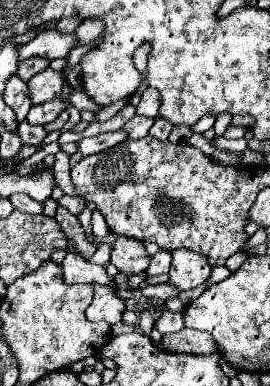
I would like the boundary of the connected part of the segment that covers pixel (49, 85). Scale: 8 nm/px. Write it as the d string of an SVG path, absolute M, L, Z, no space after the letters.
M46 68L44 72L40 72L40 74L32 76L32 80L28 80L28 96L34 106L54 100L60 94L60 90L62 90L60 72L54 72L50 68Z

